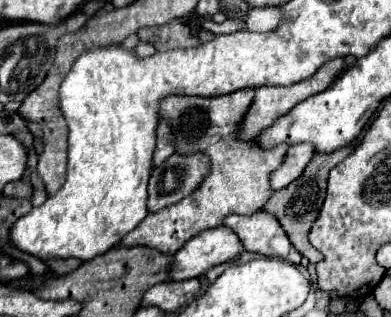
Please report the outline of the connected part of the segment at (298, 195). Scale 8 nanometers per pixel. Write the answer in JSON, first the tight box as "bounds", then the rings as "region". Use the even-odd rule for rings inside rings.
{"bounds":[264,145,352,263],"region":[[[352,145],[344,147],[344,149],[336,149],[334,153],[316,153],[314,159],[308,163],[308,167],[304,169],[304,173],[294,181],[290,183],[286,189],[280,189],[280,191],[274,191],[274,195],[270,197],[270,201],[266,203],[264,211],[272,213],[278,217],[280,225],[284,227],[284,231],[288,233],[290,241],[294,243],[294,247],[310,261],[310,263],[320,263],[322,261],[322,253],[318,249],[314,249],[308,241],[308,231],[312,227],[312,223],[316,221],[318,217],[318,211],[324,203],[326,197],[326,181],[328,181],[328,173],[332,167],[336,167],[342,159],[346,159],[350,153],[352,153]]]}

